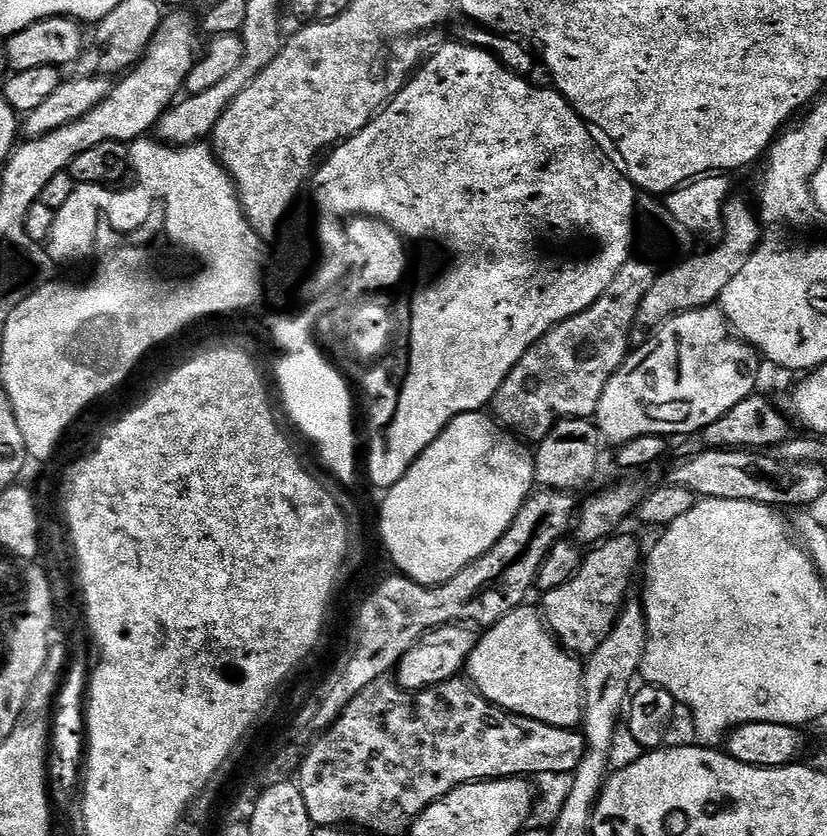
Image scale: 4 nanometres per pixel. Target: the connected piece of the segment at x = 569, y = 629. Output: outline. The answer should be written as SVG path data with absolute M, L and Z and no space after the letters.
M617 534L593 547L585 555L584 565L573 580L566 582L566 586L558 586L558 590L543 593L545 624L559 640L560 647L567 648L577 657L587 658L602 646L629 599L628 587L632 584L636 567L637 572L641 567L642 552L640 556L640 544L634 537L624 535Z

